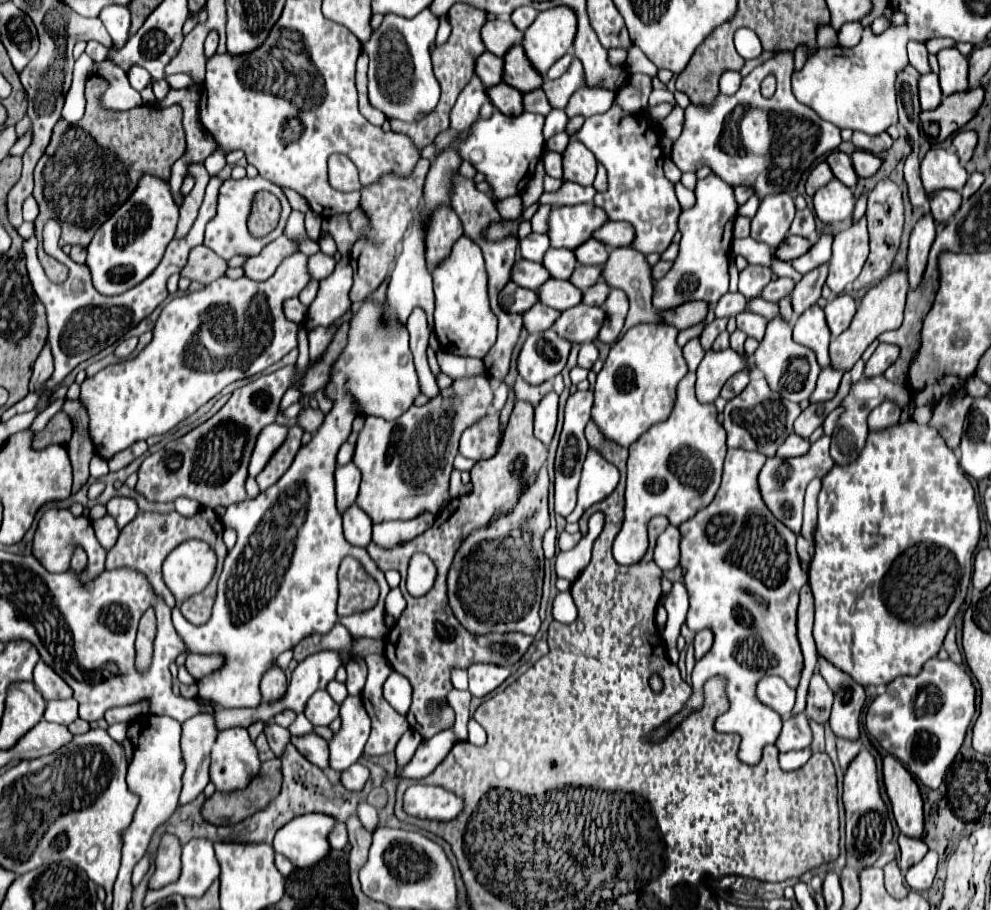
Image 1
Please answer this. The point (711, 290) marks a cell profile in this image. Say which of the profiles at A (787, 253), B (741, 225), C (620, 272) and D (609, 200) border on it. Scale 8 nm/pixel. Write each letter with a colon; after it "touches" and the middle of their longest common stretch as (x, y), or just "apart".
A: apart
B: touches (733, 227)
C: touches (651, 299)
D: touches (678, 219)

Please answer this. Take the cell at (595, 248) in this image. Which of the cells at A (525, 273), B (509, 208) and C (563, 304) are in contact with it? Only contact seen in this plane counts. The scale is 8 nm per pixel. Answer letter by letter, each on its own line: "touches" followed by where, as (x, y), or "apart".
A: apart
B: apart
C: apart

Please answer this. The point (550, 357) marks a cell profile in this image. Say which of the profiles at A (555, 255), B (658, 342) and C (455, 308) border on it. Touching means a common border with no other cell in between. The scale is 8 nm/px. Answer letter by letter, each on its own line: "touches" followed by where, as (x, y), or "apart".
A: apart
B: apart
C: apart

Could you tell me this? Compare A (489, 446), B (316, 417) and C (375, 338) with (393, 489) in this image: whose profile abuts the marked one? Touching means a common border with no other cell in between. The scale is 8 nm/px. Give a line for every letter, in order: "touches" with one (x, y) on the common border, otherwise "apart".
A: touches (470, 427)
B: apart
C: touches (388, 419)

